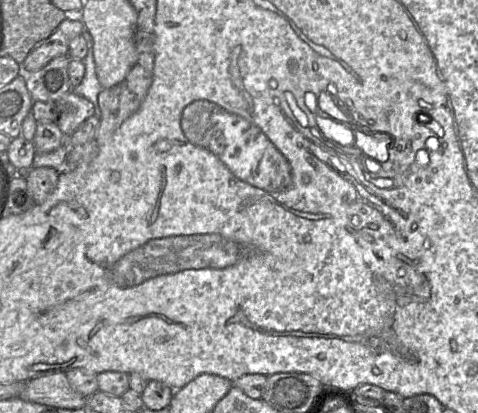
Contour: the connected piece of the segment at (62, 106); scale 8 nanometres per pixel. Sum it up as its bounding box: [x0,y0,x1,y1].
[55,91,95,136]

